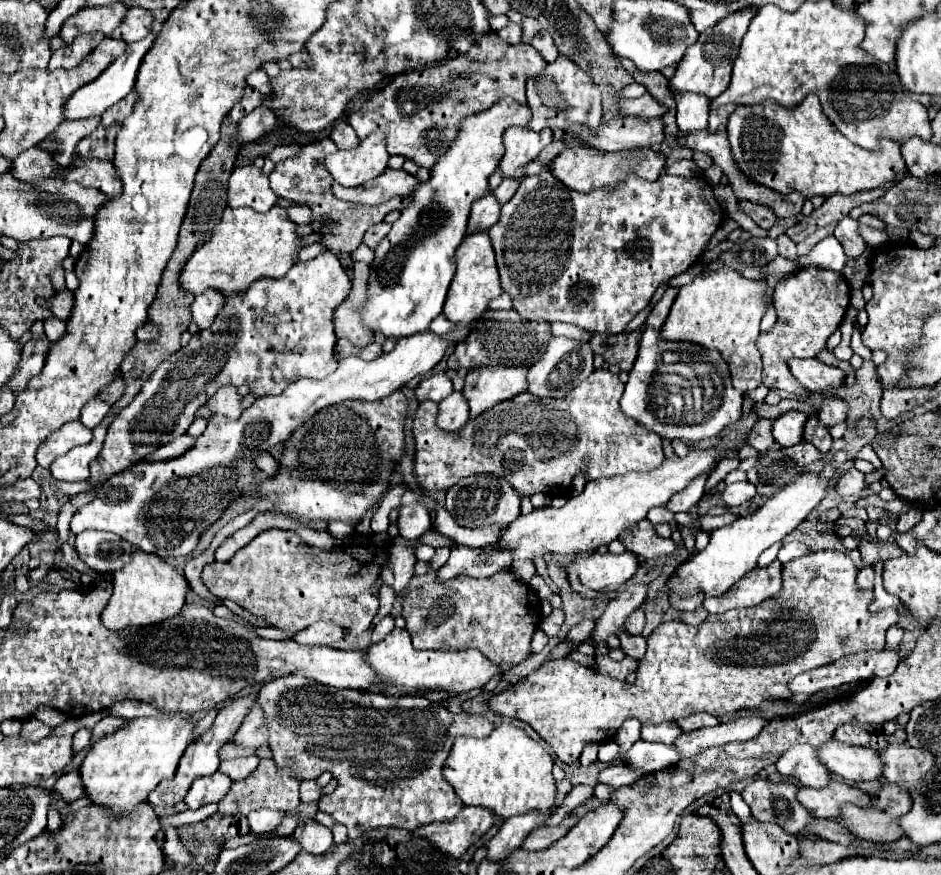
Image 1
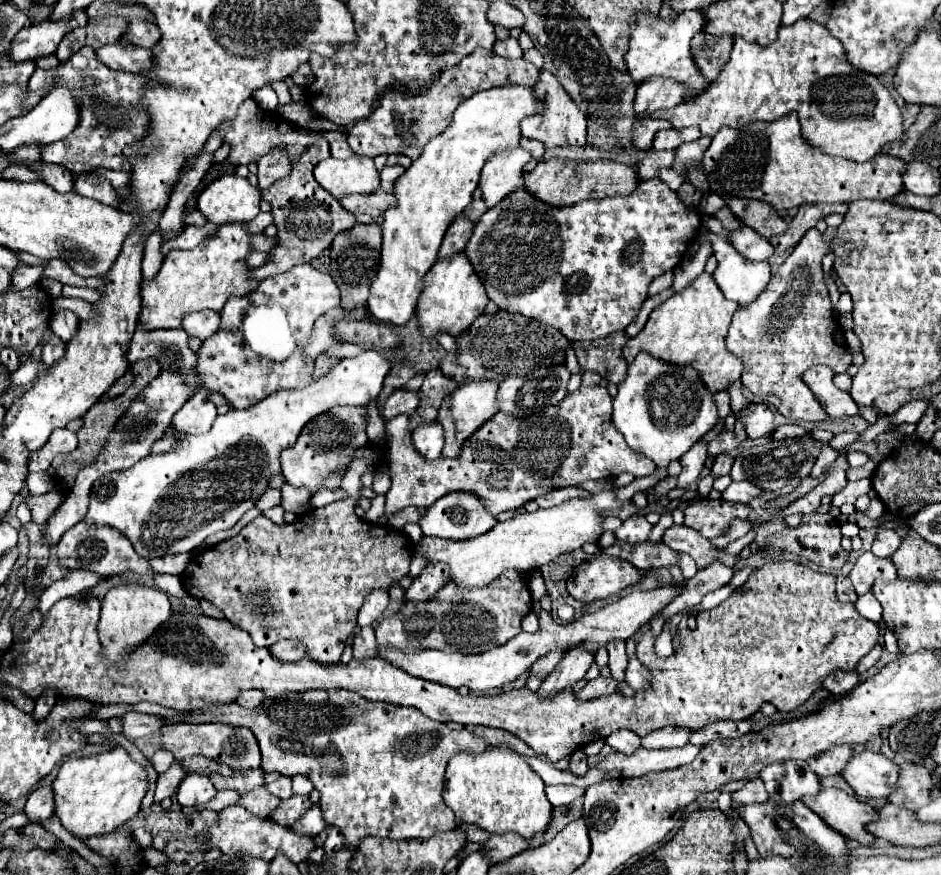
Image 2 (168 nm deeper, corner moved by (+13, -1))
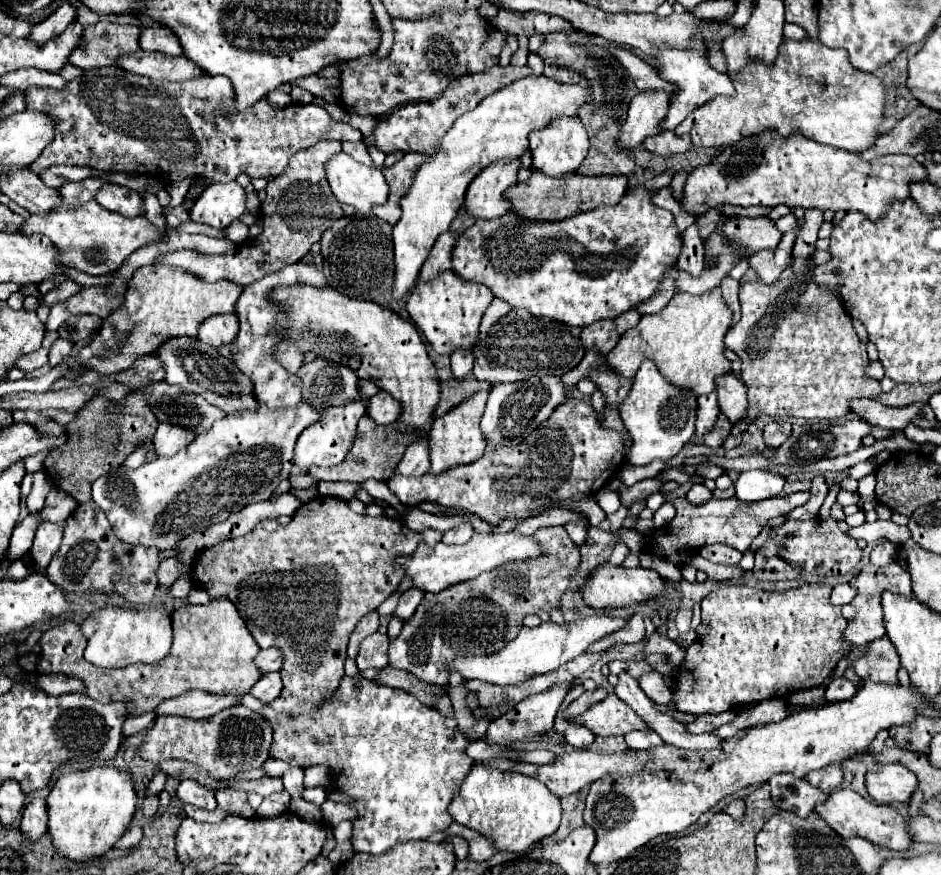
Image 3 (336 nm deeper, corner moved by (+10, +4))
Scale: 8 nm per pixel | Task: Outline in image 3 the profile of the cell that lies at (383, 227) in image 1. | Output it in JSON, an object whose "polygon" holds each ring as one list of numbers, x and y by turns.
{"polygon":[[344,216,336,220,320,238,324,276,334,290,350,298,376,300,392,288,392,226,376,216]]}

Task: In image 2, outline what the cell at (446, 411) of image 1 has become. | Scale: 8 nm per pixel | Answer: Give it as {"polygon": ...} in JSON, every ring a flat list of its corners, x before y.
{"polygon":[[437,421,421,423,421,427,417,427,413,431,413,445,427,459,441,457,443,443,445,443,445,437,441,431,441,423,437,423]]}

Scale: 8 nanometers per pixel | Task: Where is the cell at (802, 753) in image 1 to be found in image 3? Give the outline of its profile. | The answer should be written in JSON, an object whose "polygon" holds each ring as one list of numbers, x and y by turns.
{"polygon":[[776,774,770,780,772,800,778,808,794,812,800,818,806,818,814,808,826,802,826,794,804,782,804,778,794,778,792,774]]}

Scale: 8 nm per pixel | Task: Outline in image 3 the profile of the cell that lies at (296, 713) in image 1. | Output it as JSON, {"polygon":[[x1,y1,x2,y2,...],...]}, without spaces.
{"polygon":[[344,676,336,694,312,714,278,716,270,706,266,706,262,714,274,728,272,758,300,768,326,764,332,770,336,786,354,798,352,806,358,810,352,834,354,852,382,854,396,844,428,838,454,822,448,816,448,804,474,760,464,754,464,748,468,746,464,736,456,728,446,728,444,716,430,706,422,706,414,694,392,686,378,686,362,676]]}

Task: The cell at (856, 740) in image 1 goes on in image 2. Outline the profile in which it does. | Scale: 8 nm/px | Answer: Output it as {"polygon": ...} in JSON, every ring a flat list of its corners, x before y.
{"polygon":[[841,745,841,747,833,747,813,759,809,759,807,763,819,777,837,775,845,767,845,763,851,759,851,755,853,755,853,749]]}

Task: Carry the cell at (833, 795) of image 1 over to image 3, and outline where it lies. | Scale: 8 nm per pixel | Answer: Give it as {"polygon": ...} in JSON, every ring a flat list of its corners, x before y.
{"polygon":[[842,788,834,790,822,806,816,806,816,814,820,814,820,818,824,818,826,824,842,838,860,836,874,842,876,846,896,850,896,852,910,850,914,844,908,830,908,820,904,820,904,816,898,810,886,804,876,804,872,800,866,800,852,790,842,790]]}

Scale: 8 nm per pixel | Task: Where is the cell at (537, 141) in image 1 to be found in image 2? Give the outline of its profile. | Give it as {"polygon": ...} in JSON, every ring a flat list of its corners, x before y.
{"polygon":[[521,145,497,151,497,155,487,159,481,171,479,187,489,207,495,207,503,197,523,187,523,165,527,161,531,161,531,153]]}

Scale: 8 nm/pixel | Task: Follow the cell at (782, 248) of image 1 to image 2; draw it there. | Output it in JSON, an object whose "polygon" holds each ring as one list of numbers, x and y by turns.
{"polygon":[[743,227,733,231,733,247,751,261,765,261,773,255,775,247,763,235,757,235,753,229]]}

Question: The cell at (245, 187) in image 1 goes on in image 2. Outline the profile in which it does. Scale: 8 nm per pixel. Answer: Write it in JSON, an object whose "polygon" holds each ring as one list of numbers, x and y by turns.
{"polygon":[[223,175,201,191,197,207,215,225,247,223,257,217,259,201,259,189,245,177]]}

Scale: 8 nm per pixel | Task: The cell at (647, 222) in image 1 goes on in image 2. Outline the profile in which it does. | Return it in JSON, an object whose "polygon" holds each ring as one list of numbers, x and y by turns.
{"polygon":[[659,177,641,181,639,187,631,195,615,195,615,197,609,197,609,199,581,201,581,203,575,203,575,205,569,205,569,207,549,207,549,203,539,203,535,195,529,195,529,191,525,191,521,187,517,191,513,191,513,195,507,195,505,199,501,199,501,203,497,203,497,207,491,207,487,213,481,215,481,219,475,223,475,229,473,229,473,235,467,243,467,247,465,247,465,253,471,261,471,265,475,267,475,273,483,281,489,299,495,301,499,309,509,311,509,313,519,313,519,315,525,315,529,319,537,319,537,321,543,321,547,325,553,325,569,341,579,341,579,339,593,341,593,339,601,339,605,335,611,335,615,331,623,331,633,321,633,317,641,309,643,301,647,299,649,283,655,277,663,275,665,271,675,269,681,263,685,245,693,237,693,231,695,231,693,227,695,225,701,225,701,213,697,209,685,207,681,197,675,191,671,191,669,185,663,183]]}

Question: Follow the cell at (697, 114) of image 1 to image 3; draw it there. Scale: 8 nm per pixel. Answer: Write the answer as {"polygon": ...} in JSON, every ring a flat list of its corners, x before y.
{"polygon":[[662,130,660,134,644,140,642,146,644,146,648,152,652,152,652,154,658,154,658,156,662,156,662,158,672,158,672,156,676,156,676,154,684,154,684,152,690,150,690,138,688,138,688,134,678,138,678,136,676,136,674,132,670,132,670,130]]}

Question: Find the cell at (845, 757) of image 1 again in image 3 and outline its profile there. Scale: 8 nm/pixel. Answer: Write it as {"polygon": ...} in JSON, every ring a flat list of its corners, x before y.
{"polygon":[[878,764,866,774,866,788,878,804,908,802,918,788,918,778,898,764]]}

